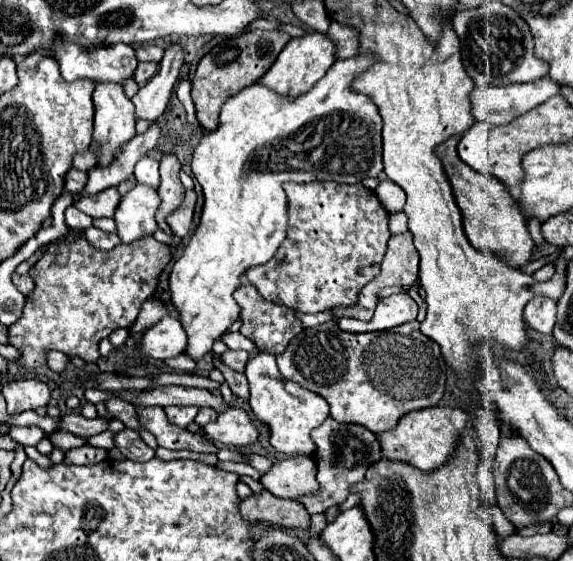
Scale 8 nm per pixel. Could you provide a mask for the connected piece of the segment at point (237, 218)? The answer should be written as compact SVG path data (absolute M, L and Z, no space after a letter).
M371 51L359 53L349 59L339 59L305 95L297 95L291 99L277 91L271 91L261 83L253 83L225 101L219 127L211 133L205 133L201 143L195 147L191 169L193 177L203 187L203 215L181 259L175 261L169 275L171 301L179 309L179 321L189 337L185 353L189 353L195 361L211 351L213 341L221 337L239 317L239 307L233 299L233 291L239 287L239 277L245 273L245 269L267 263L287 237L289 207L283 183L361 183L363 179L377 177L383 171L383 119L373 99L353 91L351 87L355 77L367 71L373 63L375 55Z

